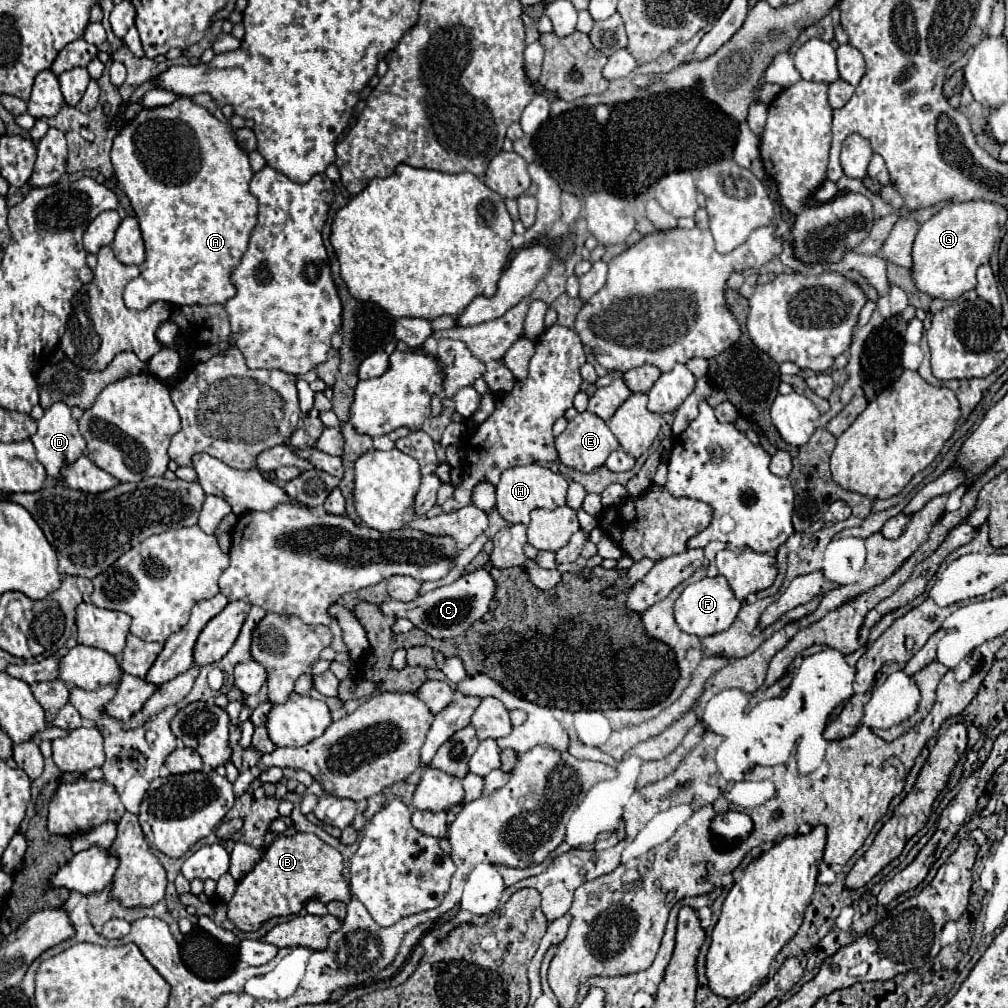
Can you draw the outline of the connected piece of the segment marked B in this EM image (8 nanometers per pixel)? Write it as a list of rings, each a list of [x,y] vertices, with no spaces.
[[[314,833],[280,835],[256,867],[238,881],[234,897],[228,903],[228,919],[240,931],[258,931],[272,917],[298,915],[312,899],[348,903],[350,889],[342,875],[342,855]]]

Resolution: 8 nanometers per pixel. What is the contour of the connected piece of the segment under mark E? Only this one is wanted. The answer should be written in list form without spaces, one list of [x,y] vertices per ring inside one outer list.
[[[588,411],[578,413],[568,423],[564,433],[556,437],[556,449],[560,461],[584,473],[602,467],[608,455],[618,447],[620,443],[612,435],[608,425]]]

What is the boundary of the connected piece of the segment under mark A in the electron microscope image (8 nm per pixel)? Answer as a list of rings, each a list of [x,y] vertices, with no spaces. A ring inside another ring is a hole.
[[[176,99],[172,105],[168,107],[156,107],[156,109],[144,109],[140,111],[140,115],[136,115],[136,119],[132,119],[132,123],[128,123],[128,127],[122,127],[120,133],[114,139],[112,145],[112,165],[114,165],[114,175],[120,183],[120,187],[124,189],[124,193],[128,195],[132,209],[136,213],[136,219],[140,223],[142,229],[142,237],[144,237],[144,245],[146,245],[146,261],[140,265],[140,277],[130,281],[126,285],[124,291],[124,303],[128,309],[134,311],[144,311],[148,309],[152,303],[156,301],[166,301],[174,307],[184,307],[184,305],[224,305],[228,299],[232,299],[236,295],[236,287],[232,283],[232,271],[238,267],[242,255],[248,249],[248,241],[250,241],[250,233],[256,227],[256,219],[258,219],[258,203],[254,199],[254,195],[250,195],[248,185],[254,173],[250,173],[250,163],[248,163],[248,153],[244,153],[236,139],[232,137],[230,129],[218,121],[214,115],[210,115],[204,107],[192,103],[192,99]]]

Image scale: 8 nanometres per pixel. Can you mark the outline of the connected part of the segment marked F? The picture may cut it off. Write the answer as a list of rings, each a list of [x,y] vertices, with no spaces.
[[[718,575],[714,579],[706,577],[702,581],[690,583],[682,591],[682,595],[676,599],[676,605],[674,605],[674,617],[676,617],[678,627],[684,633],[690,633],[690,635],[696,635],[702,639],[702,637],[708,637],[708,635],[714,635],[714,633],[728,629],[738,615],[740,605],[742,603],[734,597],[734,591],[730,589],[728,581],[722,575]]]

